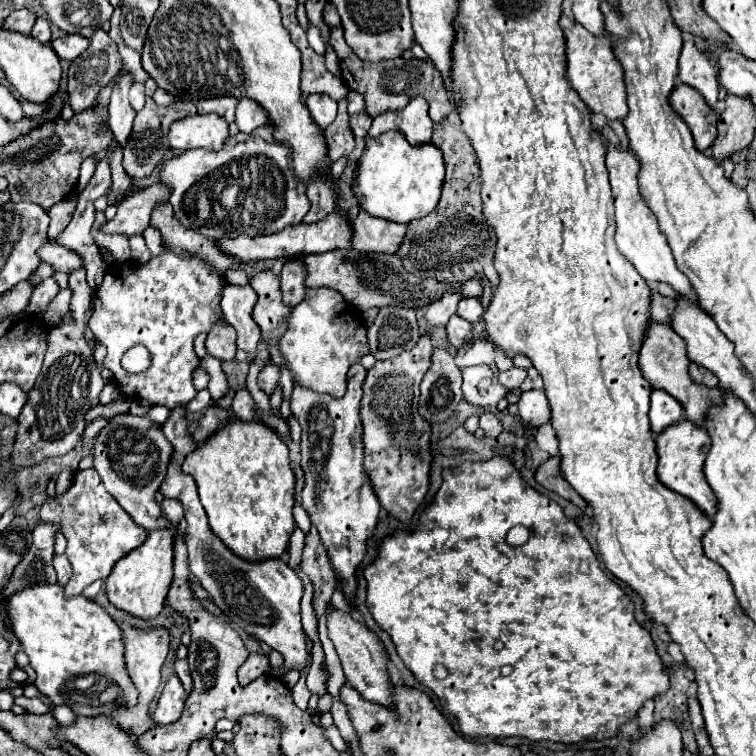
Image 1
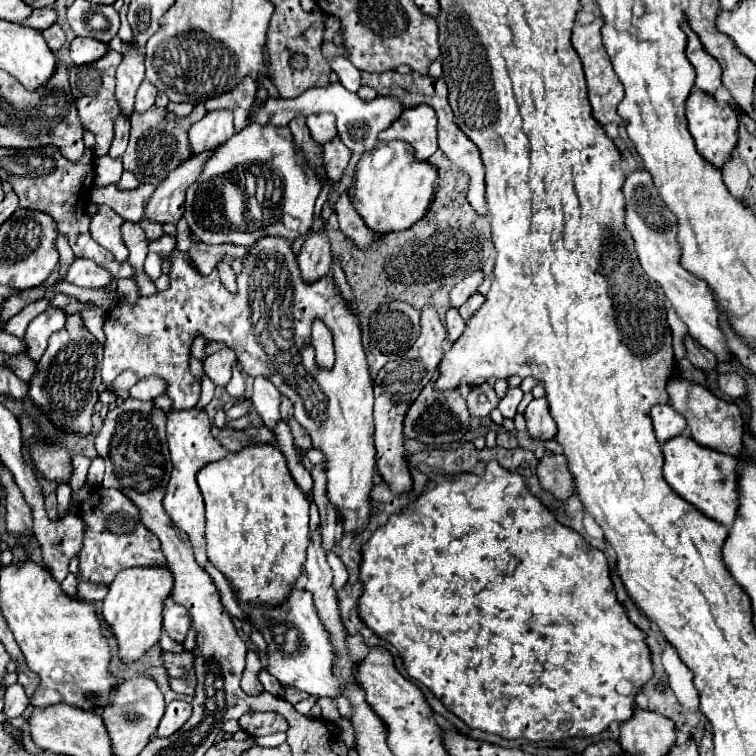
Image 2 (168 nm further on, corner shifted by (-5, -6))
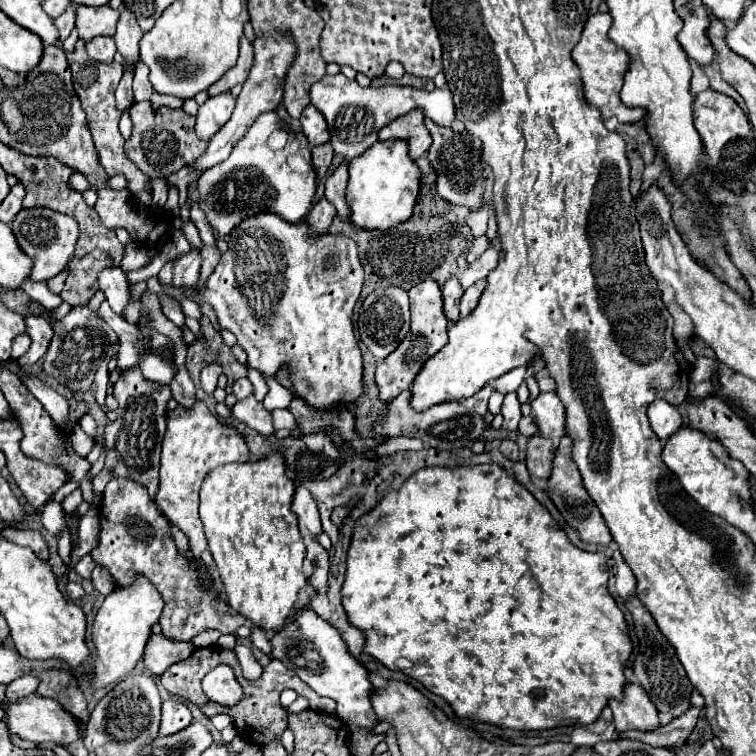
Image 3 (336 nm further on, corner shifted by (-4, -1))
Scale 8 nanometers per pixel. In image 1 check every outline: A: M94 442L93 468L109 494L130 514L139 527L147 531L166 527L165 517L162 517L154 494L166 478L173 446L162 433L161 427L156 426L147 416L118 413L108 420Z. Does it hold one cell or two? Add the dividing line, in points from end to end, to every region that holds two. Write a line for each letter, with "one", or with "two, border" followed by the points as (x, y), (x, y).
A: one

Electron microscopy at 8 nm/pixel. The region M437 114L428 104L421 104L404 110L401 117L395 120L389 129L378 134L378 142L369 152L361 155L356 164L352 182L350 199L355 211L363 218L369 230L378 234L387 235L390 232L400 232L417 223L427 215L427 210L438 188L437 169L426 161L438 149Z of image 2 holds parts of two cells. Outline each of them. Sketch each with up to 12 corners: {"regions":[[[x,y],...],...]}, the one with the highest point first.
{"regions":[[[404,110],[378,141],[402,140],[425,162],[439,150],[437,114]],[[378,141],[350,199],[387,235],[427,215],[437,169],[407,142]]]}

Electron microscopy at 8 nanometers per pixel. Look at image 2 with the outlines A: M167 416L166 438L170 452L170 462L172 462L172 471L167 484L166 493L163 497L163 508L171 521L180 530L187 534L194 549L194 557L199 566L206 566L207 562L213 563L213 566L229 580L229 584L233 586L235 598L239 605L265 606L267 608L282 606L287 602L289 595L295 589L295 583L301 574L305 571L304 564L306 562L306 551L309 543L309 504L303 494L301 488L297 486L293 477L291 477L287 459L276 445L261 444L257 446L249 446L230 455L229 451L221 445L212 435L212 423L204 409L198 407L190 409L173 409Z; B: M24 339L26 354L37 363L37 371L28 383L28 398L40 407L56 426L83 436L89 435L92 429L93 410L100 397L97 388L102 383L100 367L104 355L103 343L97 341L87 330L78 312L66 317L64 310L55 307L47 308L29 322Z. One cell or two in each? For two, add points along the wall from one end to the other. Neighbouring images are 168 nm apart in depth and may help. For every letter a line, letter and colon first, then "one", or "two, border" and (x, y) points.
A: two, border (229, 455), (210, 461), (195, 477), (204, 501), (205, 553), (208, 560)
B: two, border (66, 317), (62, 327), (48, 338), (46, 347), (37, 363)

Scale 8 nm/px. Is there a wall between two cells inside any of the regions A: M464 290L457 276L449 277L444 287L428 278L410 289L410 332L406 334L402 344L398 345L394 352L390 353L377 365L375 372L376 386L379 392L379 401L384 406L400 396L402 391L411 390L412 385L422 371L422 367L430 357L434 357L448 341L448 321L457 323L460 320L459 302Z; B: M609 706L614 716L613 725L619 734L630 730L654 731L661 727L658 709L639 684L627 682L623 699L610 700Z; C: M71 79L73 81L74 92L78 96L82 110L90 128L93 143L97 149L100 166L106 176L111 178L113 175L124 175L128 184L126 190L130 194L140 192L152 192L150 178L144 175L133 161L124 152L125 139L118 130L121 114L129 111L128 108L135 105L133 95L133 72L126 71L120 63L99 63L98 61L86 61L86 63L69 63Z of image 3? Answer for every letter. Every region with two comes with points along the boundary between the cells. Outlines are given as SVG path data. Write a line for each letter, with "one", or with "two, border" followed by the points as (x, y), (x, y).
A: two, border (441, 287), (442, 312), (447, 321)
B: one
C: two, border (125, 70), (114, 90), (115, 107), (120, 114)

